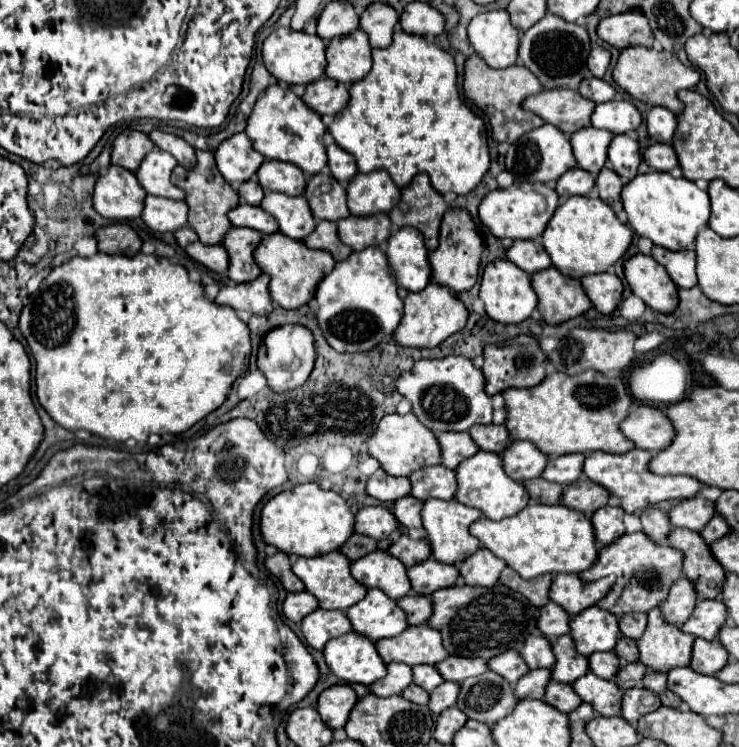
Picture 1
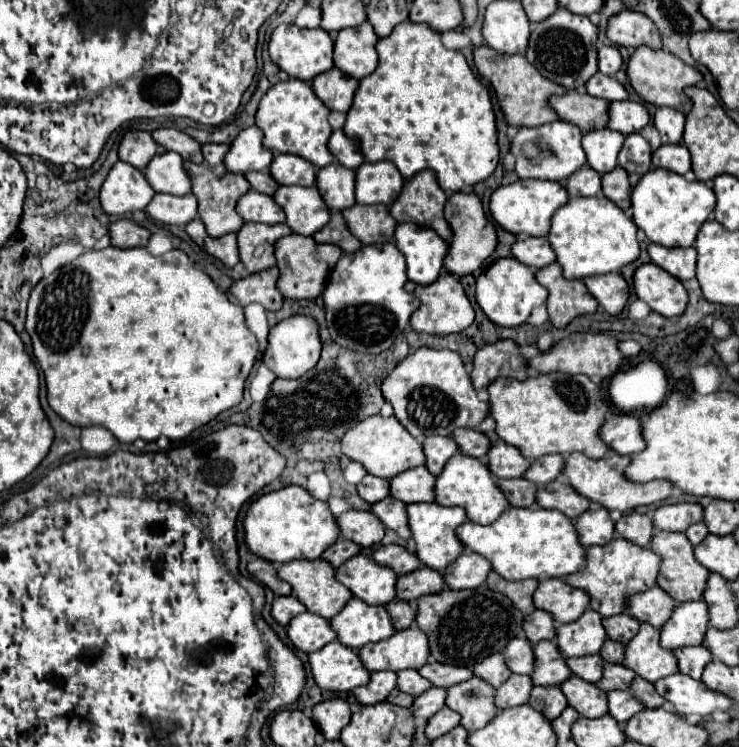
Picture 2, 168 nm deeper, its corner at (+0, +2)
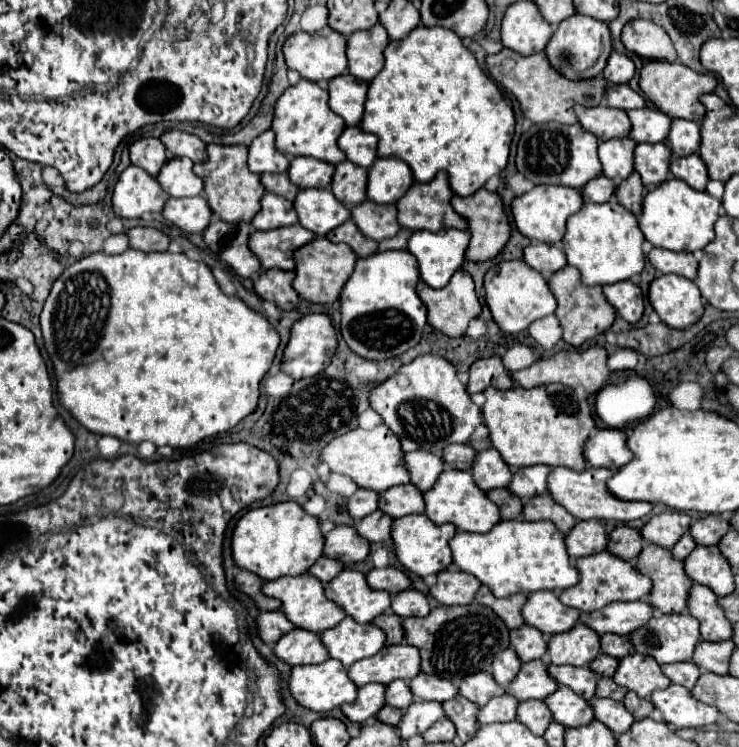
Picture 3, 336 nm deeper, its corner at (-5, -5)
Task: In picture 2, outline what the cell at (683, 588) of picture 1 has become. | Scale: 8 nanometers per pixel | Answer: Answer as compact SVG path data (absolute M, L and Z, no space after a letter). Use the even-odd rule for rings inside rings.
M654 585L644 593L630 595L626 599L626 609L636 621L650 623L660 629L660 625L664 625L664 621L668 621L668 617L672 615L674 601L668 599L668 593L660 591L660 587Z

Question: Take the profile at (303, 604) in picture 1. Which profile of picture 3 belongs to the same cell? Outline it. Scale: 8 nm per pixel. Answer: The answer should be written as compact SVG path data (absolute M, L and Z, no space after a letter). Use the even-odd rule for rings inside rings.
M275 610L275 612L261 612L257 616L257 628L263 642L275 644L283 634L291 632L295 626L289 624L289 618L281 610Z

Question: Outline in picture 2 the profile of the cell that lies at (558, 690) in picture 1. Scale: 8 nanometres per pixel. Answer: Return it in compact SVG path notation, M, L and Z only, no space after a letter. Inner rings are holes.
M534 687L530 693L528 705L536 711L540 711L546 719L556 719L564 707L568 705L564 701L564 695L560 693L560 687Z

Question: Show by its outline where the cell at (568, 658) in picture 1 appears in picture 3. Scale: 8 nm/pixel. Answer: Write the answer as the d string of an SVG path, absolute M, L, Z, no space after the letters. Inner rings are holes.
M533 660L533 662L523 664L521 672L505 688L505 692L515 696L521 702L531 700L531 698L545 700L559 686L553 680L553 676L549 676L549 672L545 672L545 668L547 668L547 664L543 660Z

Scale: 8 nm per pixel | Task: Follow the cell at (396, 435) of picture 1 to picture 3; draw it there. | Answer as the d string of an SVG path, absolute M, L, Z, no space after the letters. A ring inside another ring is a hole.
M379 424L373 430L355 428L337 440L331 440L321 452L321 460L329 464L331 472L351 476L361 488L371 488L375 492L385 492L397 484L409 484L409 470L405 470L405 460L401 452L401 442L385 424Z

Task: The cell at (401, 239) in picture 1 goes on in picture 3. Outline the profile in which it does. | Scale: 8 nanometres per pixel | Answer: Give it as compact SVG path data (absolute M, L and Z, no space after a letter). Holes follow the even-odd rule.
M441 230L441 232L413 232L407 250L417 258L419 278L431 288L443 288L455 270L465 260L469 232Z

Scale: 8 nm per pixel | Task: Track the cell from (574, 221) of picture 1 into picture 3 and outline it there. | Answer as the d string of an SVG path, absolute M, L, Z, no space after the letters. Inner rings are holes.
M609 200L605 204L583 204L583 208L567 220L561 244L567 262L581 272L583 284L605 286L641 274L645 266L645 254L641 248L643 240L645 238L637 226L637 218L619 202Z

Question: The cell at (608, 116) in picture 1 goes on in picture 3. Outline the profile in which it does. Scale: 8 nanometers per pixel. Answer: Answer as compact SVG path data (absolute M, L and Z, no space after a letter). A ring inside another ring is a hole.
M641 108L641 110L627 110L631 120L629 138L635 142L663 142L669 132L671 118L655 108Z

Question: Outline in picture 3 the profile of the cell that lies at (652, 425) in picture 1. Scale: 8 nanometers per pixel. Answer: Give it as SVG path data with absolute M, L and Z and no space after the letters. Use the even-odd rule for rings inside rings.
M619 428L597 430L585 444L585 458L589 466L609 470L619 470L621 466L625 466L633 458L633 452L629 452L625 440L627 440L625 430Z

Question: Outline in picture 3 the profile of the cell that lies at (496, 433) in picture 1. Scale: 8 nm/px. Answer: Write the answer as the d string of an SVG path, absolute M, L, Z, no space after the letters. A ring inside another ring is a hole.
M449 444L443 450L443 460L451 468L459 468L459 470L471 470L475 456L477 456L477 452L469 444Z

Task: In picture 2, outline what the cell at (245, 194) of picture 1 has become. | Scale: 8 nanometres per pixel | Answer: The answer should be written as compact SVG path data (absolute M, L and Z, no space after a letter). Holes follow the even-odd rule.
M248 171L246 179L248 179L248 183L252 185L254 191L260 191L260 193L266 193L266 195L274 195L274 191L280 187L274 181L274 177L270 175L270 171Z

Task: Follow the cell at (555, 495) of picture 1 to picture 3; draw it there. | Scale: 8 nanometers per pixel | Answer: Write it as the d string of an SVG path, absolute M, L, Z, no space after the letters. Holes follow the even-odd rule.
M495 488L495 490L489 490L487 492L489 500L493 500L499 510L501 510L501 520L517 520L521 518L521 498L519 496L513 496L509 492L509 488Z

